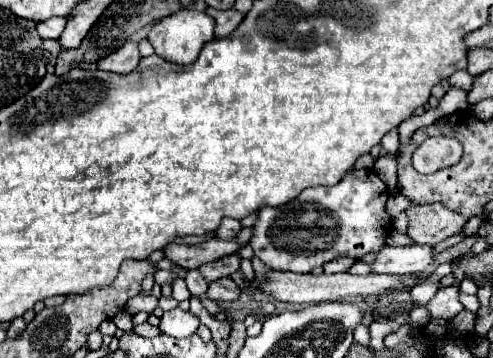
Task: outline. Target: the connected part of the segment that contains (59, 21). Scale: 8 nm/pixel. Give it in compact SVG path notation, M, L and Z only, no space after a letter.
M49 18L45 22L37 22L37 34L41 38L59 38L65 28L65 18Z

